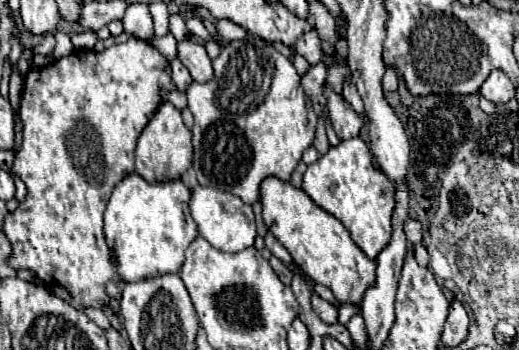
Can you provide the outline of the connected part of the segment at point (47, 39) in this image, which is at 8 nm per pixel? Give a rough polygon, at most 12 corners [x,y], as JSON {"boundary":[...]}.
{"boundary":[[47,34],[41,44],[33,48],[34,55],[51,55],[56,41]]}

